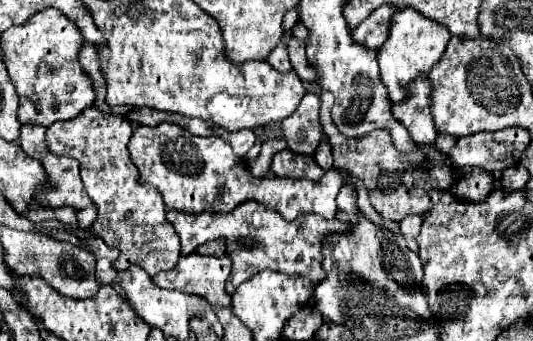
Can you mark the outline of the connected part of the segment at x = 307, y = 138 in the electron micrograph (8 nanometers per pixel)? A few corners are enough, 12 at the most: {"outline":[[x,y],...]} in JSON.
{"outline":[[307,93],[287,119],[289,149],[313,155],[321,141],[319,96]]}

